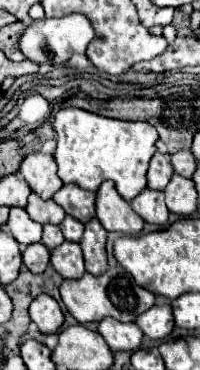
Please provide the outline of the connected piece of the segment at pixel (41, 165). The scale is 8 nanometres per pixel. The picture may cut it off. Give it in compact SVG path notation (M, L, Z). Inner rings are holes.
M42 151L30 153L20 167L20 175L30 185L34 193L38 193L42 199L52 199L52 195L64 185L60 177L56 175L56 161L52 155L46 155Z

